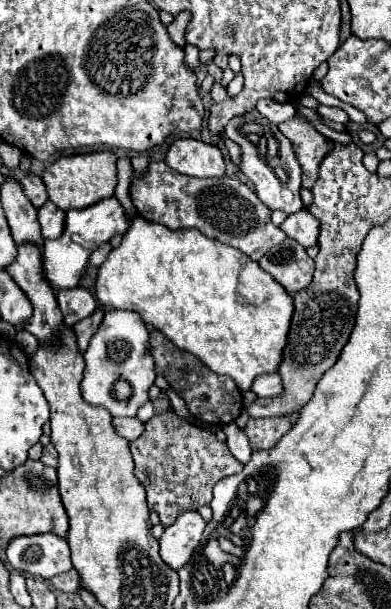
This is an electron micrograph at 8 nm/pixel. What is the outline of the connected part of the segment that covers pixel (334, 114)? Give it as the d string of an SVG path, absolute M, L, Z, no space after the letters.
M319 105L319 109L317 109L323 117L327 117L327 119L331 119L331 121L337 121L337 123L347 123L349 121L349 117L347 117L347 113L343 111L343 109L339 109L339 107L325 107L325 105Z

